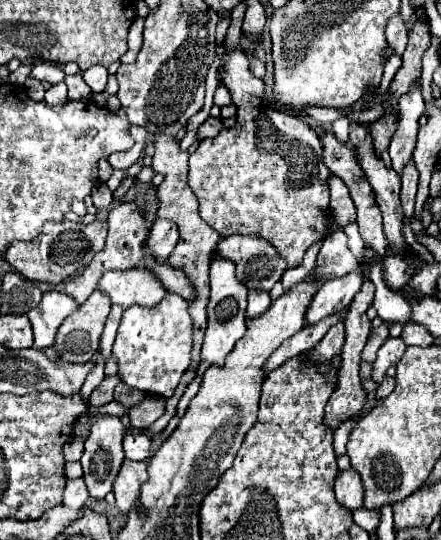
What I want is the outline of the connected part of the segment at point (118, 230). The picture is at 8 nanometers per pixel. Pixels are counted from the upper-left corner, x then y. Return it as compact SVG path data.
M123 203L123 205L117 205L115 209L111 209L109 211L109 219L107 219L107 239L105 239L103 251L93 257L89 267L77 279L73 279L73 281L69 281L65 285L65 293L71 295L77 303L83 305L105 271L137 267L143 261L143 241L145 241L145 235L147 235L145 219L143 219L141 209L135 203Z

